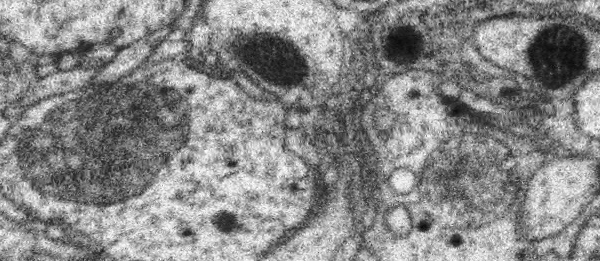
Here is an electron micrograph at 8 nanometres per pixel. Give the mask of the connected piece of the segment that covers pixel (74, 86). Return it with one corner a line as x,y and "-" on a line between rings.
78,65
67,71
58,71
44,78
38,78
30,89
26,89
24,97
18,99
18,106
28,108
41,100
54,95
63,95
67,92
87,87
89,81
100,71

